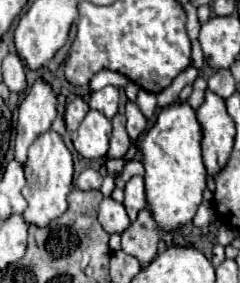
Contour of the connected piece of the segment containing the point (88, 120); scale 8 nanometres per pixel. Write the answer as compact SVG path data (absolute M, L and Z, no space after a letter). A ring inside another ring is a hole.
M90 110L72 140L76 152L88 160L106 156L110 132L112 132L110 120L98 110Z

